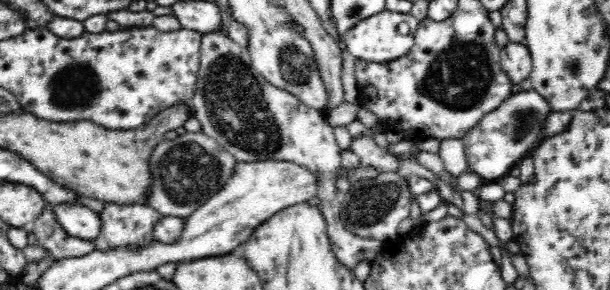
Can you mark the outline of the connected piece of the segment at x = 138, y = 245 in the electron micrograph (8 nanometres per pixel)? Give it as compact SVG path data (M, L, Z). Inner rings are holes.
M105 203L99 214L102 227L93 241L102 252L116 248L141 250L156 241L153 229L161 215L148 204Z

